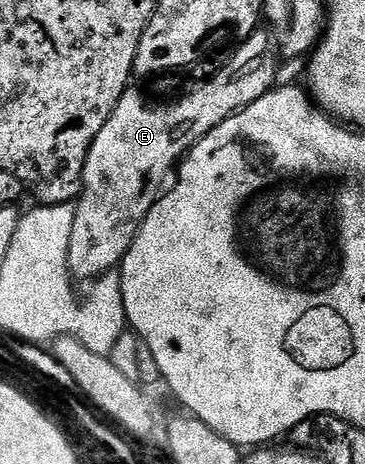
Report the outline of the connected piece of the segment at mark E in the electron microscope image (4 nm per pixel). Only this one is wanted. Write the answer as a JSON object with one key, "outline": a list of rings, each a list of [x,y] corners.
{"outline":[[[269,29],[255,30],[253,36],[245,39],[235,50],[238,51],[231,56],[230,63],[211,82],[196,87],[191,94],[186,94],[175,102],[153,106],[140,91],[134,90],[135,88],[126,89],[124,96],[120,96],[112,116],[108,116],[104,128],[96,132],[96,140],[92,140],[92,148],[88,148],[84,164],[82,192],[78,195],[74,206],[68,252],[70,272],[75,279],[97,280],[102,275],[111,273],[130,251],[143,220],[148,216],[150,209],[158,203],[164,187],[171,181],[172,175],[177,171],[182,159],[189,154],[190,149],[201,138],[208,136],[212,128],[224,124],[224,120],[228,120],[233,114],[239,114],[241,110],[248,108],[248,104],[260,100],[260,96],[275,89],[274,77],[278,74],[280,51],[276,45],[275,35]]]}

